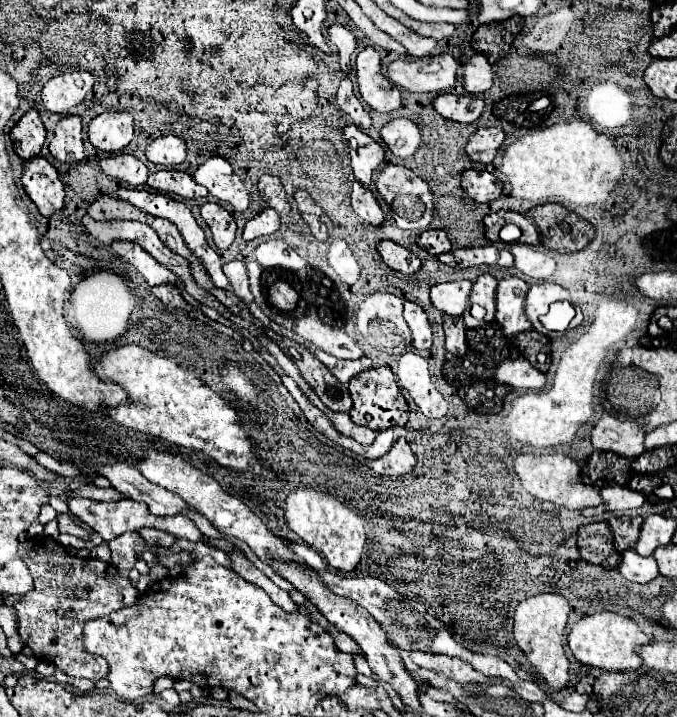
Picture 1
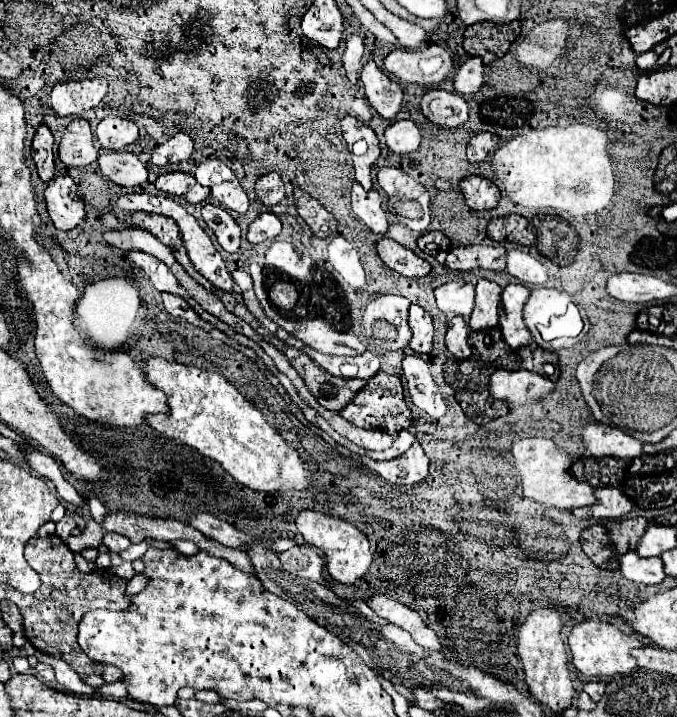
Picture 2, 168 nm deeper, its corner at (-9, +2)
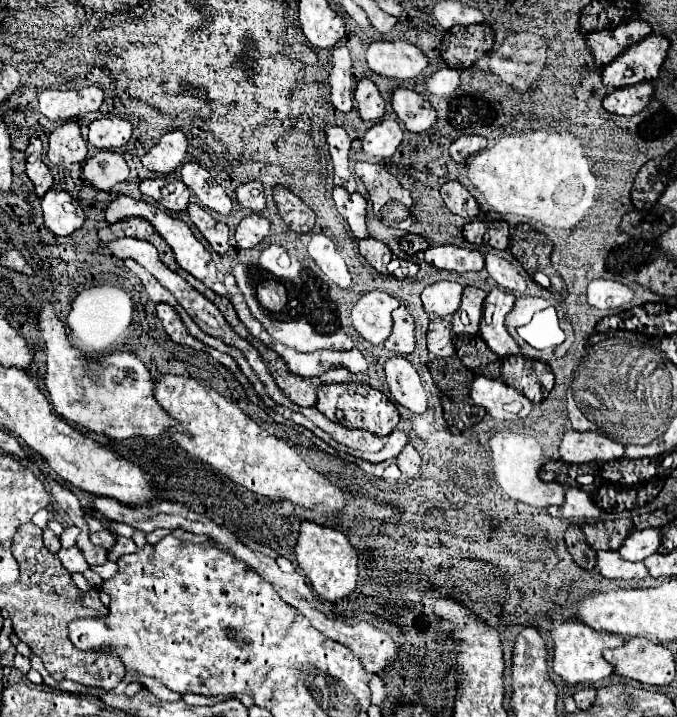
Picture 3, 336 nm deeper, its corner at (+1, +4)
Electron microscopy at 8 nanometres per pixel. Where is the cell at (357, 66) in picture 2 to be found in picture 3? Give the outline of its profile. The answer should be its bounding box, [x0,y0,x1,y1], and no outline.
[330,46,354,114]

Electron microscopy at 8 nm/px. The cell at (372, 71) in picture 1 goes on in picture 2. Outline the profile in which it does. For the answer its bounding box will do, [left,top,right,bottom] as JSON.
[360,60,402,120]

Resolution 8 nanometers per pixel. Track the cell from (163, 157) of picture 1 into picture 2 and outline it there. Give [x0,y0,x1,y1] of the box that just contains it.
[152,134,194,166]

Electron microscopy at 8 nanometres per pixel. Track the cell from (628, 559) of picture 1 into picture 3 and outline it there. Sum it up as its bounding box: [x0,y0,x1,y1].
[598,552,648,580]

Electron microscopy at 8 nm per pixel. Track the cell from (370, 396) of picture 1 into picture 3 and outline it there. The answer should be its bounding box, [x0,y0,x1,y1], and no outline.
[316,384,400,436]

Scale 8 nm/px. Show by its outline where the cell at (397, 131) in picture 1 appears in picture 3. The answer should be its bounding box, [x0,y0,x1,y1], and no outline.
[362,120,404,158]

